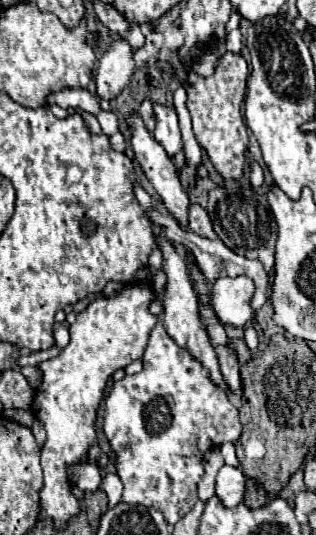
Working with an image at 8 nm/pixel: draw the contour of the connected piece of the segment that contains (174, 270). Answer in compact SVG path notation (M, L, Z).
M160 232L160 250L164 254L164 266L162 270L166 272L166 290L164 290L164 318L162 318L162 324L168 332L168 336L184 350L190 352L190 356L194 360L198 360L206 370L208 370L208 376L210 380L214 380L214 384L218 388L222 388L224 392L230 392L226 388L226 380L222 380L222 372L218 368L218 354L216 354L216 348L206 332L206 328L202 328L202 318L200 318L200 306L198 306L198 296L190 284L190 276L186 276L188 268L184 264L184 260L176 254L176 250L172 248L170 242L166 242L164 234Z

